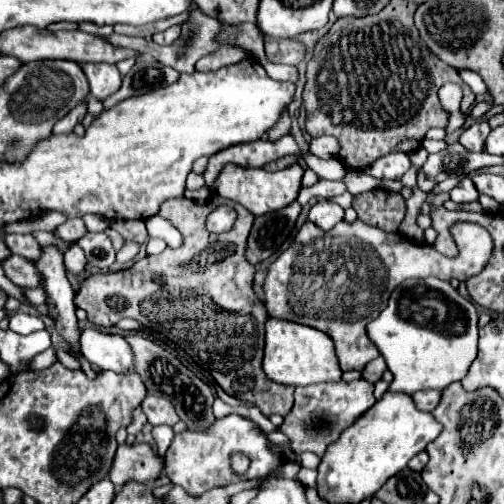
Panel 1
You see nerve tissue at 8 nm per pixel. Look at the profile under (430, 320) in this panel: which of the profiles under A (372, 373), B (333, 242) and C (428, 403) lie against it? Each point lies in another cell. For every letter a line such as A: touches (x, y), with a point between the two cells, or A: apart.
A: touches (384, 361)
B: touches (387, 303)
C: touches (426, 388)

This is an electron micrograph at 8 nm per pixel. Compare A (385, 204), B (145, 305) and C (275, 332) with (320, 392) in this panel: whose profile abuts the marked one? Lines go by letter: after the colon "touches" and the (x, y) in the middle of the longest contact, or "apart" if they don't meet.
A: apart
B: touches (293, 402)
C: touches (317, 383)

